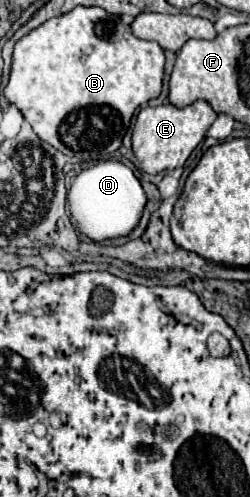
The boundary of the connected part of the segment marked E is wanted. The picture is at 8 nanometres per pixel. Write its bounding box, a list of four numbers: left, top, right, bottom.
[132,101,218,175]

